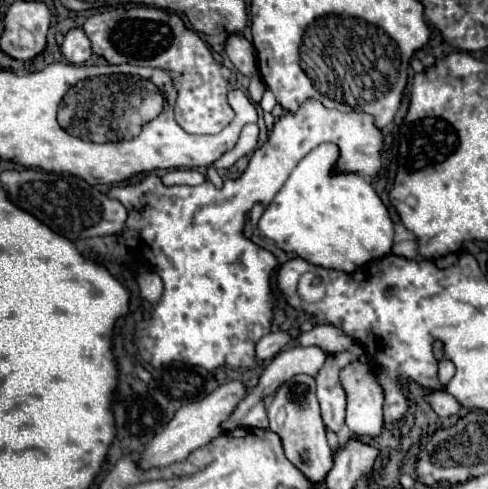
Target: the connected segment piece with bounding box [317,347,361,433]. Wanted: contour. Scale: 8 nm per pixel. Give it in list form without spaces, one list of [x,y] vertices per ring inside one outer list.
[[[361,347],[329,355],[317,375],[317,397],[321,405],[321,417],[325,427],[333,433],[339,433],[345,419],[345,391],[339,383],[339,371],[359,359],[359,355]]]

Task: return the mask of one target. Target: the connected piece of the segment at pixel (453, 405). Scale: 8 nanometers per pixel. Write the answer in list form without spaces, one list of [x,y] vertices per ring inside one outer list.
[[[443,391],[429,393],[425,399],[427,399],[427,403],[431,405],[431,409],[433,409],[441,419],[447,419],[447,417],[459,415],[459,411],[461,411],[459,403],[457,403],[451,395],[447,395],[447,393],[443,393]]]

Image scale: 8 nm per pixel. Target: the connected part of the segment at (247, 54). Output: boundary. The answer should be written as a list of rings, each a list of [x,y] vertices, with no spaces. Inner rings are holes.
[[[231,35],[227,39],[225,45],[225,53],[231,59],[231,63],[235,65],[237,71],[241,71],[243,75],[251,77],[257,73],[257,61],[255,61],[255,53],[253,53],[253,45],[239,35]]]

